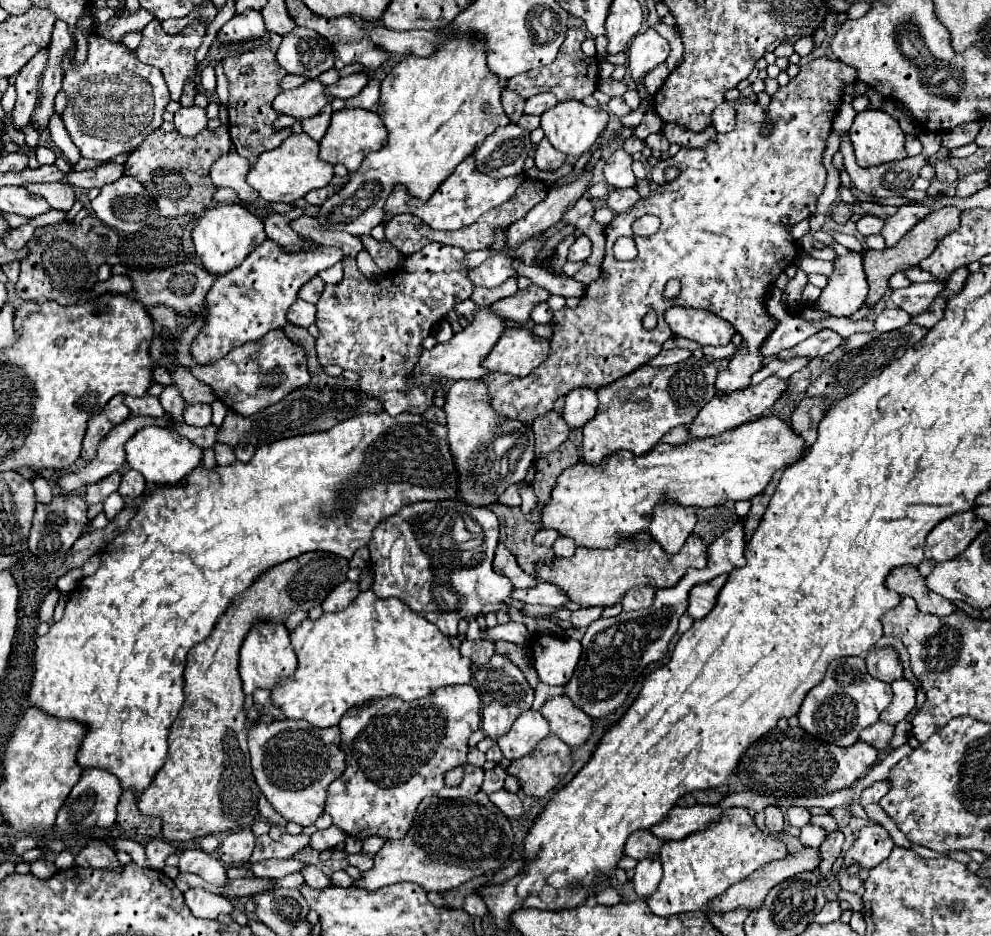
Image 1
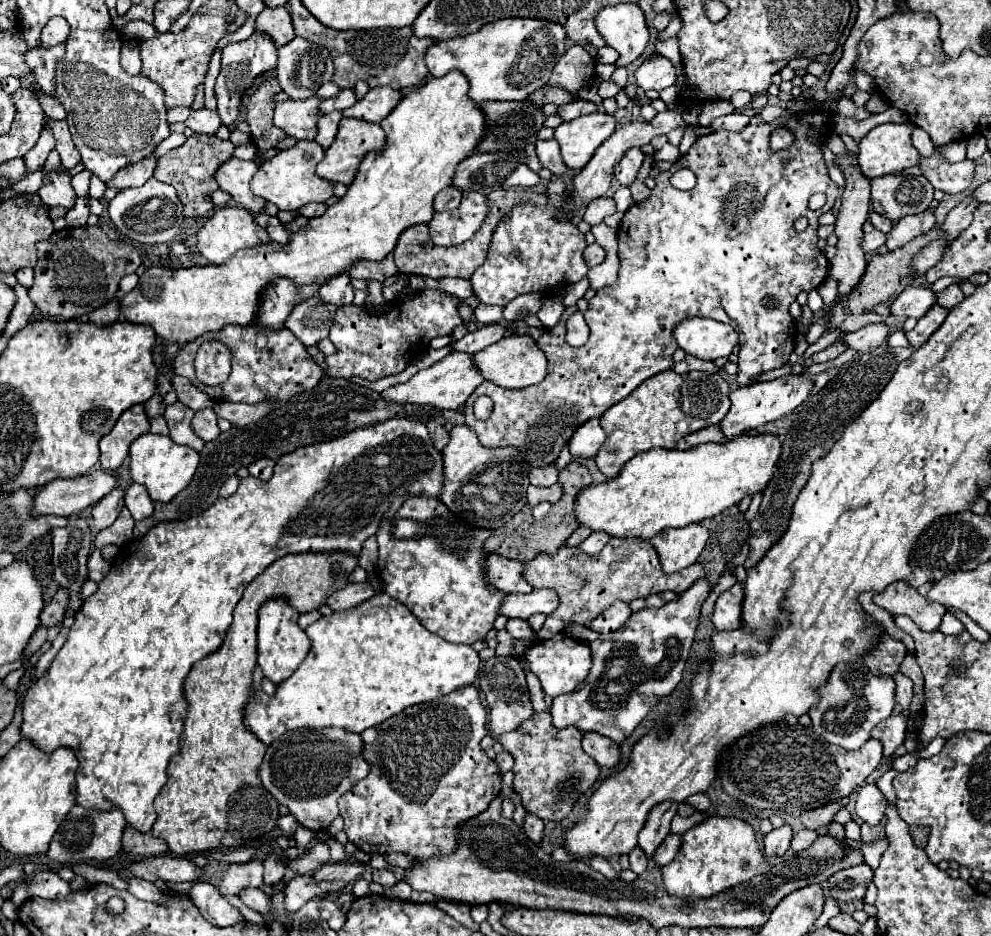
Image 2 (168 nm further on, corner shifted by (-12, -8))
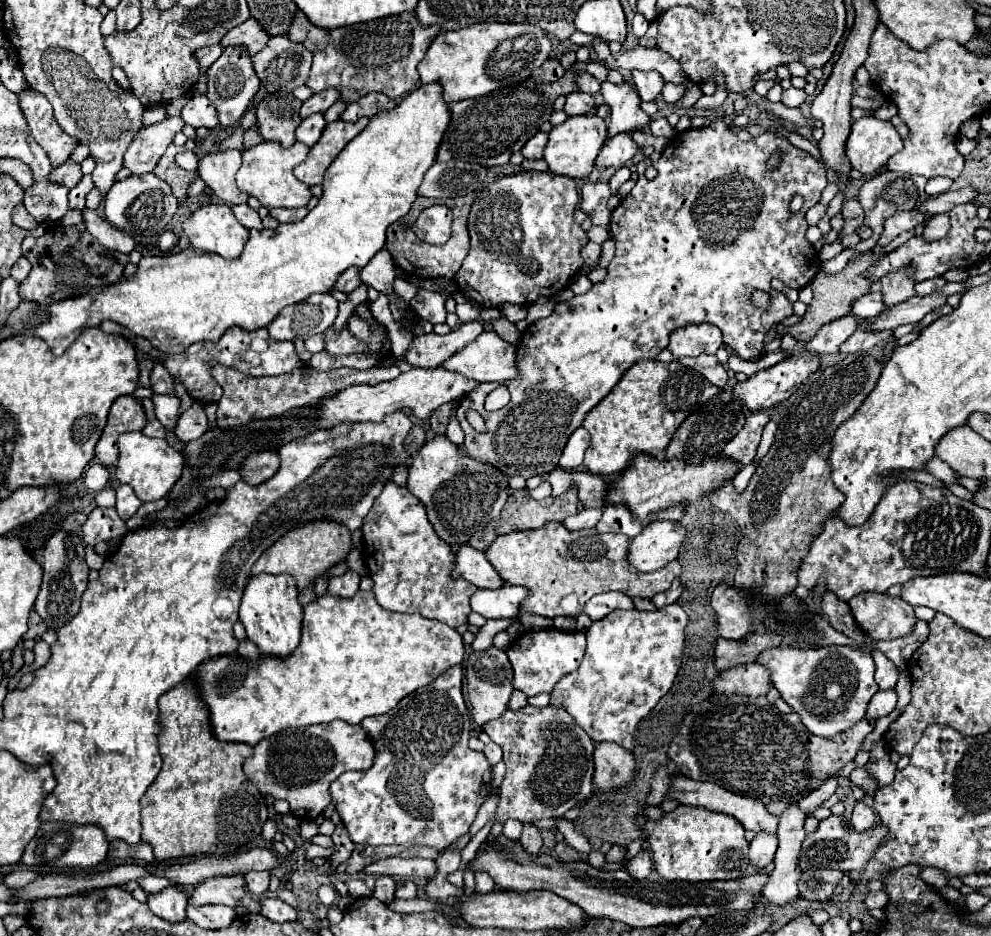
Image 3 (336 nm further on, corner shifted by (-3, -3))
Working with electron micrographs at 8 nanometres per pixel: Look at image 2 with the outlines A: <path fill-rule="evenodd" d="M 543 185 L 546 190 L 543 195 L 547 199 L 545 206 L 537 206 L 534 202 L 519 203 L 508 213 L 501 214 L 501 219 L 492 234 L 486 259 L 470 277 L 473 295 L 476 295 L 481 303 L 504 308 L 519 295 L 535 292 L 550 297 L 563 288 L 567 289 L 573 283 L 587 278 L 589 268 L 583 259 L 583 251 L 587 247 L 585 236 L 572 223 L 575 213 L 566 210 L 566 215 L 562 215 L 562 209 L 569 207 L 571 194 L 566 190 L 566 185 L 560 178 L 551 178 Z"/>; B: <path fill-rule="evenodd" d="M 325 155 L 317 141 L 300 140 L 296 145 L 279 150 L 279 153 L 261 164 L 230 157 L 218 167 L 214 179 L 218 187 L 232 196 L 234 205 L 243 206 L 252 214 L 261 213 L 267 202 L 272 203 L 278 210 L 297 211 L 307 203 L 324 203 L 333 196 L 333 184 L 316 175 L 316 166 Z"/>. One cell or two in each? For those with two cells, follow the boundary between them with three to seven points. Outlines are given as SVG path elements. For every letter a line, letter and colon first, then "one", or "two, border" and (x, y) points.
A: one
B: two, border (259, 164), (251, 176), (249, 189), (267, 201)

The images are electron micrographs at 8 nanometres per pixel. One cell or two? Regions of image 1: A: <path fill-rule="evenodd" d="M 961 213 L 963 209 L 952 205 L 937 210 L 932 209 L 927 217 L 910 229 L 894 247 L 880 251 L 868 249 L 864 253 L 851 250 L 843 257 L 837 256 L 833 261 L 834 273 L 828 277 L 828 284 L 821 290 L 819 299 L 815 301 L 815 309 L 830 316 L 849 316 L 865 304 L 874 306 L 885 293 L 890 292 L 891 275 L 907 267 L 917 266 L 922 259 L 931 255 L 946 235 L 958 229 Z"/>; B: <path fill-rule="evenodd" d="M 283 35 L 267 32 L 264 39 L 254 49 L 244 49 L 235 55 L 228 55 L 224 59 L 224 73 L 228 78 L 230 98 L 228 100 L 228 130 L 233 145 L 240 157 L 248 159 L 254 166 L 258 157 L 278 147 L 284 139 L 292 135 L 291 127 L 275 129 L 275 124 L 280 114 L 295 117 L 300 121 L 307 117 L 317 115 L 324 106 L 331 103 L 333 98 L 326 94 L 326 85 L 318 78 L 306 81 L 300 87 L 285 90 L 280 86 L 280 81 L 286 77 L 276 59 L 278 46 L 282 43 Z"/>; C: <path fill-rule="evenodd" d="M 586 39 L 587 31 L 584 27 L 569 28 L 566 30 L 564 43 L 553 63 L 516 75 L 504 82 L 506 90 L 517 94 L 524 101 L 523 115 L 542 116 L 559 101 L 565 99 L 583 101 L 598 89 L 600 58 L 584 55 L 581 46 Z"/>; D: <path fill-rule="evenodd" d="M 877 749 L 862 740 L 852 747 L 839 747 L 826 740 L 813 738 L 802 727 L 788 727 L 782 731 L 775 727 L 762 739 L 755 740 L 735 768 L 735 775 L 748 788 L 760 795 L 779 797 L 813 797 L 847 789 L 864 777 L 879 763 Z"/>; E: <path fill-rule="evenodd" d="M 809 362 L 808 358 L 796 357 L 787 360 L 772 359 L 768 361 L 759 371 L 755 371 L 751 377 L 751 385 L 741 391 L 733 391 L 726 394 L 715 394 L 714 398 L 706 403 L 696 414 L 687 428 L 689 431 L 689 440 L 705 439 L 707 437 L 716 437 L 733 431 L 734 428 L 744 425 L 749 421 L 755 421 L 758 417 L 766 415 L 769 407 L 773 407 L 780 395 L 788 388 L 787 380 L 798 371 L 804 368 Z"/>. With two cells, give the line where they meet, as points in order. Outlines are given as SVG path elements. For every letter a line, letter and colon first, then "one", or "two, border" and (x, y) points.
A: two, border (863, 253), (862, 268), (868, 285), (865, 303)
B: two, border (285, 90), (282, 90), (271, 102), (273, 108), (279, 114)
C: two, border (559, 100), (552, 93), (545, 91), (529, 96), (524, 101)
D: one
E: two, border (786, 380), (771, 375), (756, 384), (751, 384)

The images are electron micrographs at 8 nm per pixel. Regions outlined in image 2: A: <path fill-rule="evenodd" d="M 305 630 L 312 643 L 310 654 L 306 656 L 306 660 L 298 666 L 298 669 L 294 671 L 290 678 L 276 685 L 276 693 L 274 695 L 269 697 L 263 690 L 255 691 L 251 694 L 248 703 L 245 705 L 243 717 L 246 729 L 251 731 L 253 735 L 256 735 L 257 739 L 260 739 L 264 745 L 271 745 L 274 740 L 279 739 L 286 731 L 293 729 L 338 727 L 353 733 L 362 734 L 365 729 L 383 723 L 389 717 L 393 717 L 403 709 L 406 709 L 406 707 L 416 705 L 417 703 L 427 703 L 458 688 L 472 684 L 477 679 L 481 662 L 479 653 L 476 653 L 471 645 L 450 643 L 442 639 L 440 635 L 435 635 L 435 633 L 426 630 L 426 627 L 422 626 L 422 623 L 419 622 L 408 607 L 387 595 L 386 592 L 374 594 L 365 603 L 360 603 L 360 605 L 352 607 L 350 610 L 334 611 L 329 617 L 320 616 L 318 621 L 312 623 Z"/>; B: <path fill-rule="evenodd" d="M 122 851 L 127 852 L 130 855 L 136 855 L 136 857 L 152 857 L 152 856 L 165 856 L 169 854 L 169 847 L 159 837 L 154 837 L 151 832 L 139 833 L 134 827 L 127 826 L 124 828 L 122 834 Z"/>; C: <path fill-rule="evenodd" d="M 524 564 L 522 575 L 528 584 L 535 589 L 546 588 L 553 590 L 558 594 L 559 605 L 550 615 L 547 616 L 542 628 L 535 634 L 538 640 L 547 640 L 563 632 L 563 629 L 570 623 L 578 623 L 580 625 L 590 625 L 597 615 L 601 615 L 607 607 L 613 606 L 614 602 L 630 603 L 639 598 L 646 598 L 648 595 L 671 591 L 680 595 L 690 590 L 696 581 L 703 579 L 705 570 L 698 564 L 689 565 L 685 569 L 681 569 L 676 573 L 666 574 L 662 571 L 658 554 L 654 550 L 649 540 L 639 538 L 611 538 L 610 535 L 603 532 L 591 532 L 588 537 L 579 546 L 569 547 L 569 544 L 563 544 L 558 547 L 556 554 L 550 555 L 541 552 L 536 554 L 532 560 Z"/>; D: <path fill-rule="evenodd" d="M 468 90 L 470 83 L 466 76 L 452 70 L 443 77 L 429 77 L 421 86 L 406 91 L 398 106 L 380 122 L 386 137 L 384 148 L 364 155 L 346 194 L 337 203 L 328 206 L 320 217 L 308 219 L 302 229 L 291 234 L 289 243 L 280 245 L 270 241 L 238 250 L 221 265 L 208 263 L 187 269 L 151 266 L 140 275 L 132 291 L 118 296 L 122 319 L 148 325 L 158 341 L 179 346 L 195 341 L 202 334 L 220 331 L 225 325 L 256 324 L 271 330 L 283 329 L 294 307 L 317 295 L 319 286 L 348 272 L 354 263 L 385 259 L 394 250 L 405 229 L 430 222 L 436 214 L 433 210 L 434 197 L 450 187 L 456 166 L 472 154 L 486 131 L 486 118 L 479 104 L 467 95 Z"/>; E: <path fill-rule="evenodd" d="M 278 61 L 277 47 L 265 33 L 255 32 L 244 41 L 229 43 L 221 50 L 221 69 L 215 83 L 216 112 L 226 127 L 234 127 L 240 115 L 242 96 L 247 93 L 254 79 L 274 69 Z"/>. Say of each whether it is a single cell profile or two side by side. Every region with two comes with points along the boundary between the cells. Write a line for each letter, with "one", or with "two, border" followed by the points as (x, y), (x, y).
A: one
B: one
C: two, border (610, 537), (605, 545), (595, 554), (584, 553), (579, 546)
D: two, border (318, 286), (316, 284), (296, 286), (287, 277), (277, 277), (261, 294), (255, 323)
E: one

